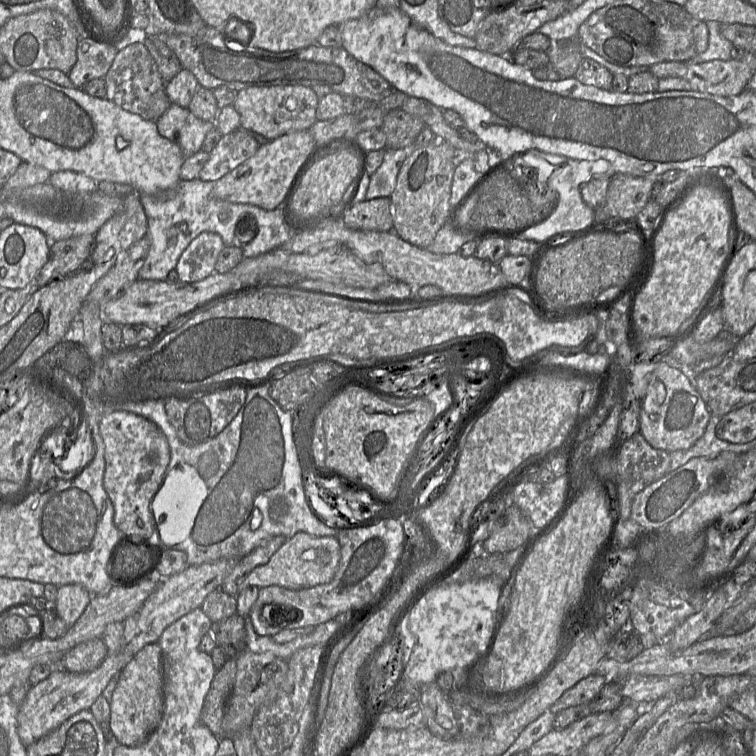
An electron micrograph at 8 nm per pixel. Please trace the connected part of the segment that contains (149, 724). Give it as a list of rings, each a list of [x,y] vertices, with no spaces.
[[[158,642],[143,647],[120,671],[110,707],[108,731],[119,744],[139,746],[157,729],[164,711],[162,650]]]

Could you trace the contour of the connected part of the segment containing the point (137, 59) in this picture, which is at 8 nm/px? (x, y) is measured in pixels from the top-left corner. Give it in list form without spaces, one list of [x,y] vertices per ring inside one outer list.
[[[131,38],[130,42],[118,48],[118,53],[104,77],[107,85],[106,99],[145,120],[151,120],[152,96],[160,89],[165,90],[165,82],[142,39]]]

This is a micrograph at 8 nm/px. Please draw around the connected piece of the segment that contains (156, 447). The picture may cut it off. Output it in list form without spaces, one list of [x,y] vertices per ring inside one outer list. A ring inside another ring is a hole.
[[[128,411],[104,412],[99,427],[104,443],[103,487],[114,508],[113,522],[133,542],[138,537],[150,538],[157,530],[151,502],[170,462],[168,441],[155,423]]]

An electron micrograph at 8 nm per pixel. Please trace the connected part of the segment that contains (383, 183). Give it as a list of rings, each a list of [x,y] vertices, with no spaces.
[[[387,147],[381,166],[369,177],[366,200],[379,197],[390,197],[393,193],[397,177],[408,156],[409,149],[392,149]]]

